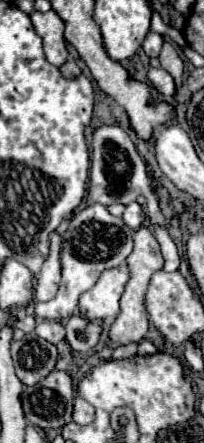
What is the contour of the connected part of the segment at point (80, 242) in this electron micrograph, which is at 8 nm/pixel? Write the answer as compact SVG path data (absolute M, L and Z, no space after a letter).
M87 205L79 209L65 233L65 247L61 251L63 281L59 285L59 293L47 303L37 303L35 315L41 319L71 317L73 311L77 309L81 293L91 289L105 269L125 263L131 249L133 249L133 231L123 223L121 217L113 217L103 205Z

